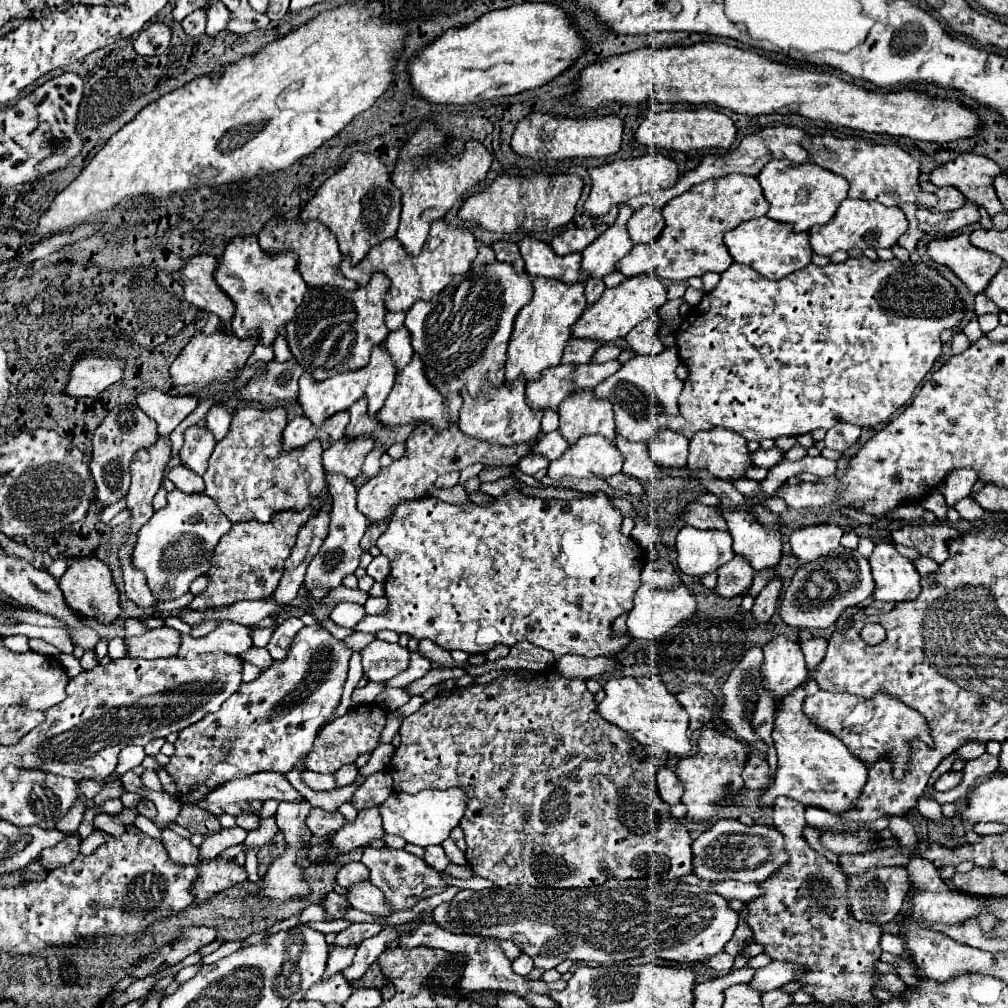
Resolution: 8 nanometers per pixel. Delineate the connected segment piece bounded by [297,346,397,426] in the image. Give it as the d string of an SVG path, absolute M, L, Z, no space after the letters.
M375 346L369 366L361 368L361 370L353 370L353 372L345 372L345 374L335 374L333 378L327 378L323 382L313 380L313 376L309 372L303 372L303 376L299 378L299 404L305 412L305 416L319 426L325 418L333 416L339 410L347 410L355 400L367 396L369 398L369 414L377 414L381 410L381 406L385 404L385 398L389 396L393 384L395 384L395 376L397 376L397 368L393 366L393 360L389 358L387 350L383 346Z

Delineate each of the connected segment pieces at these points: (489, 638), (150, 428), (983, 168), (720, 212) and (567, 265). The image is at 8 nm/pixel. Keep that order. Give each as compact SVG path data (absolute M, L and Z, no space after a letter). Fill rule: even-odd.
M505 490L501 496L497 496L491 504L479 506L479 504L447 504L439 498L419 498L417 502L403 502L395 508L393 518L387 526L387 530L381 534L377 540L377 548L385 558L391 562L391 572L385 580L385 598L389 600L389 606L383 614L375 616L365 616L355 630L357 632L379 632L379 630L393 630L397 634L409 634L417 640L429 638L435 644L443 646L445 650L463 650L467 654L485 654L497 644L505 646L515 646L521 640L527 640L535 646L541 646L549 650L555 660L559 660L565 654L579 654L587 658L597 658L597 656L607 656L615 658L619 652L627 648L627 644L633 640L633 636L627 632L623 636L613 636L613 620L619 618L621 614L629 612L633 606L633 594L641 586L641 572L645 568L645 562L649 560L647 550L643 550L633 538L627 538L621 534L621 522L623 514L613 506L611 502L613 496L607 492L593 492L583 498L575 500L545 500L537 496L527 496L521 490Z
M121 404L107 412L107 416L93 434L93 456L89 464L93 480L97 484L97 500L103 506L113 504L127 494L131 482L129 462L133 454L139 448L151 446L155 440L157 440L157 424L143 410L139 410L137 404Z
M965 152L955 160L937 166L929 174L929 180L935 186L953 186L961 190L967 200L983 206L991 216L995 216L997 212L1005 210L993 188L993 178L997 174L1001 174L1001 168L993 160Z
M727 174L695 184L691 190L665 204L663 218L667 218L667 226L663 232L651 244L633 246L633 250L617 264L617 272L625 276L651 272L659 278L675 282L691 276L703 276L707 272L721 274L733 264L733 258L723 244L723 234L751 218L765 216L767 210L769 202L765 200L759 182L753 176Z
M525 236L519 240L519 252L525 260L525 270L531 276L547 276L563 282L577 282L581 272L581 254L557 256L549 244Z

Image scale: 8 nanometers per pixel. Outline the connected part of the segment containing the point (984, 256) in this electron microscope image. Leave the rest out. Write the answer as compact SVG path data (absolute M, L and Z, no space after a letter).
M969 234L937 238L929 242L927 254L933 262L949 266L973 294L983 292L1003 266L1003 260L999 256L975 248L969 242Z

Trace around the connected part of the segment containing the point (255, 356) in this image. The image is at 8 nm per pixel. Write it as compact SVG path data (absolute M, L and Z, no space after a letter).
M257 344L255 346L255 350L253 350L253 354L249 356L249 360L247 360L247 364L255 364L257 360L263 360L263 362L269 362L269 360L273 360L273 348L269 346L261 346L261 344Z

